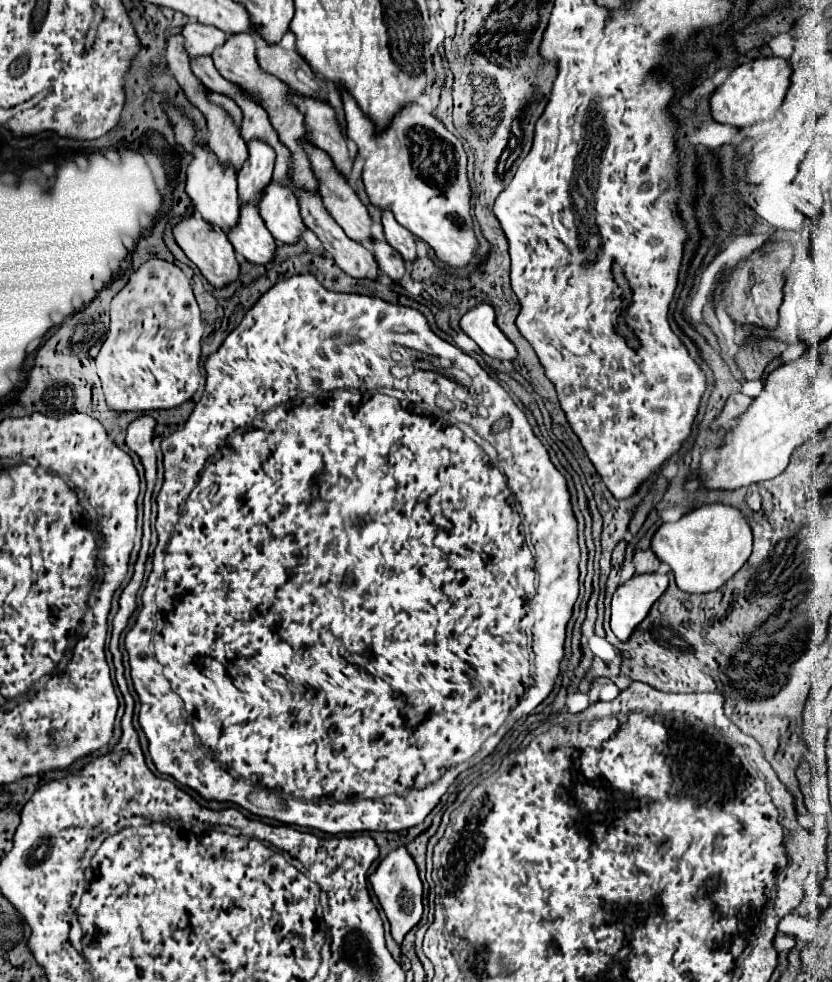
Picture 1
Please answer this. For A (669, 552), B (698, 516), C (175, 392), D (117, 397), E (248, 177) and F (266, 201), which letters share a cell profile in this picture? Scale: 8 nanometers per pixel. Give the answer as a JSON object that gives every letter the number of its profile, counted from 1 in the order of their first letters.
{"A":1,"B":1,"C":2,"D":2,"E":3,"F":4}

